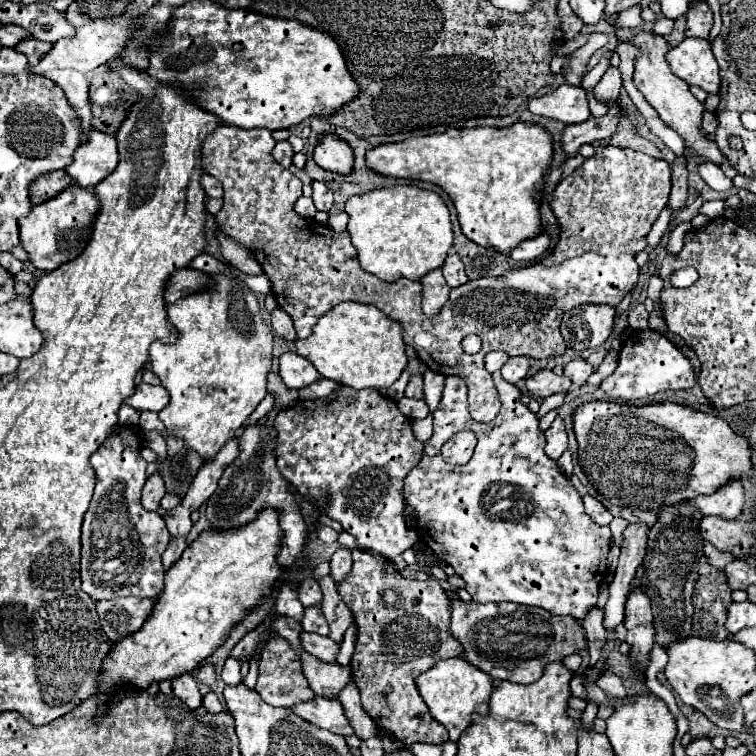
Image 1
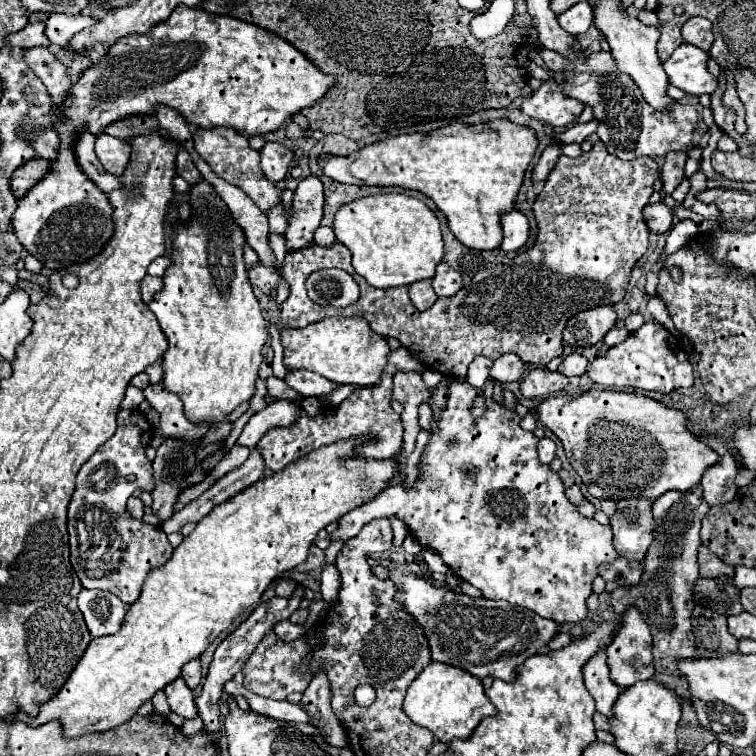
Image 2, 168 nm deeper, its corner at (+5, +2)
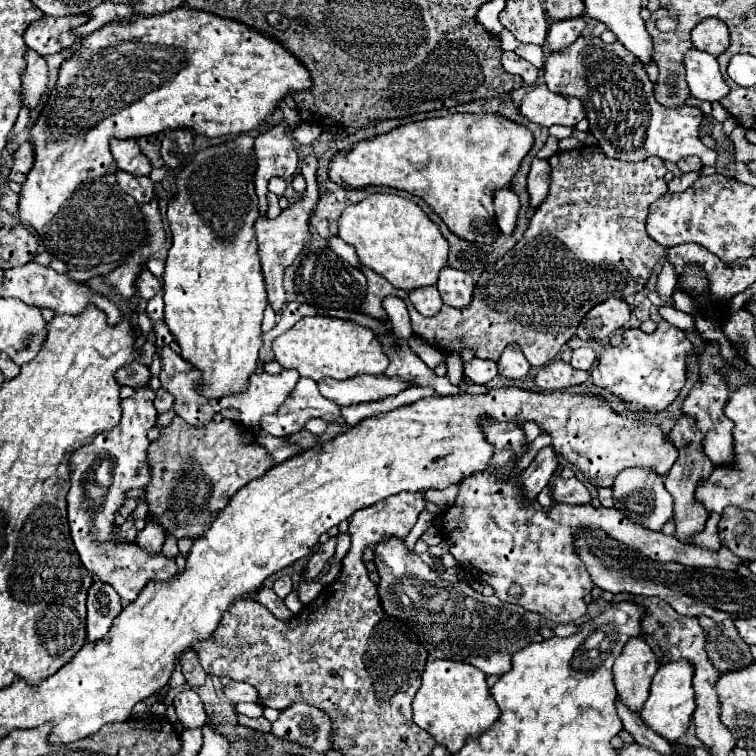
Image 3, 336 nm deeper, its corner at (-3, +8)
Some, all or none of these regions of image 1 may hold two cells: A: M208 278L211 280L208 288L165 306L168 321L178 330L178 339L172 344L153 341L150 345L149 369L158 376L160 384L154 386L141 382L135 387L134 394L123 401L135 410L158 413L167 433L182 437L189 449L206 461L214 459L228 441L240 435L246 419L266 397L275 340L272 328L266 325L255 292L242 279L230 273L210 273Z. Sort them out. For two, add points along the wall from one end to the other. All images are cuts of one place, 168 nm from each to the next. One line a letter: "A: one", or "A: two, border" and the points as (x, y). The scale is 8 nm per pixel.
A: two, border (160, 384), (167, 391), (168, 402), (159, 413)

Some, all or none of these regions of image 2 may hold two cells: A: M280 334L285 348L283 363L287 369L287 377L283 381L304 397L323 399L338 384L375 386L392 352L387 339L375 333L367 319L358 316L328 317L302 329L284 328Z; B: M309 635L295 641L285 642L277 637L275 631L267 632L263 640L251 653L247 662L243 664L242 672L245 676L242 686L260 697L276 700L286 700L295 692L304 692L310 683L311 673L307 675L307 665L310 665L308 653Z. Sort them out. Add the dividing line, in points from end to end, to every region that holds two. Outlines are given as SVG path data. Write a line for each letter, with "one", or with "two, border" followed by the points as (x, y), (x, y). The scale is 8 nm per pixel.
A: two, border (287, 370), (307, 368), (338, 383)
B: one

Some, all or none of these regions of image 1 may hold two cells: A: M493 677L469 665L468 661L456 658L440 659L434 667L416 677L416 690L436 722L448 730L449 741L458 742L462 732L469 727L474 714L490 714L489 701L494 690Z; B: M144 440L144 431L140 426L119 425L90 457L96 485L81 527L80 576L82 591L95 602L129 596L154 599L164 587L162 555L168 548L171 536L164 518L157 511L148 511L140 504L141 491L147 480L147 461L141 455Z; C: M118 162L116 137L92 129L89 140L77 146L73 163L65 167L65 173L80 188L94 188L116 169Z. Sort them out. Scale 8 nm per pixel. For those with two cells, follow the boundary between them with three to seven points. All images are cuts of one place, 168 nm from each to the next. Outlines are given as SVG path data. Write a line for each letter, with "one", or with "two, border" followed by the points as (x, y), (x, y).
A: one
B: one
C: one

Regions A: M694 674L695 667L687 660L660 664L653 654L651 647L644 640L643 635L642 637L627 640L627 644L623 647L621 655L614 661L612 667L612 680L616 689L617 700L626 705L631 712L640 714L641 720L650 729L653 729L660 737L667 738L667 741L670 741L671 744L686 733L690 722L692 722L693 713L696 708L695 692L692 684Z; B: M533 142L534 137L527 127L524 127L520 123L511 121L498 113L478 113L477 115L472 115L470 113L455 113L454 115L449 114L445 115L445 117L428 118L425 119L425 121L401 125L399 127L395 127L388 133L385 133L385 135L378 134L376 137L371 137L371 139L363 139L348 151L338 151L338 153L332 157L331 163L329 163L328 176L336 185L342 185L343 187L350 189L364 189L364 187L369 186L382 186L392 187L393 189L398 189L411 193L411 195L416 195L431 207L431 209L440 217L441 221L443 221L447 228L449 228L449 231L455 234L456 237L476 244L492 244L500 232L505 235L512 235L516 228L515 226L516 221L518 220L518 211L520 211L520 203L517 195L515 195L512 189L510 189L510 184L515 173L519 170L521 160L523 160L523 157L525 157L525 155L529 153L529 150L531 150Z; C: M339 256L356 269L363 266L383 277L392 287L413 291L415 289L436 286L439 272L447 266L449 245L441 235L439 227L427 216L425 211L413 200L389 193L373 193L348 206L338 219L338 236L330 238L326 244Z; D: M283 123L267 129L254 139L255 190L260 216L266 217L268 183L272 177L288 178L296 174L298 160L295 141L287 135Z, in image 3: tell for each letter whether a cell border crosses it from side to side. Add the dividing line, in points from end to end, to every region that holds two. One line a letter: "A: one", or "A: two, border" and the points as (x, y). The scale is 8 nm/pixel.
A: two, border (660, 664), (652, 676), (648, 696), (643, 703), (640, 714)
B: two, border (509, 188), (497, 188), (492, 197), (493, 216), (495, 224), (500, 231)
C: two, border (337, 236), (354, 248), (356, 255), (364, 265)
D: one

